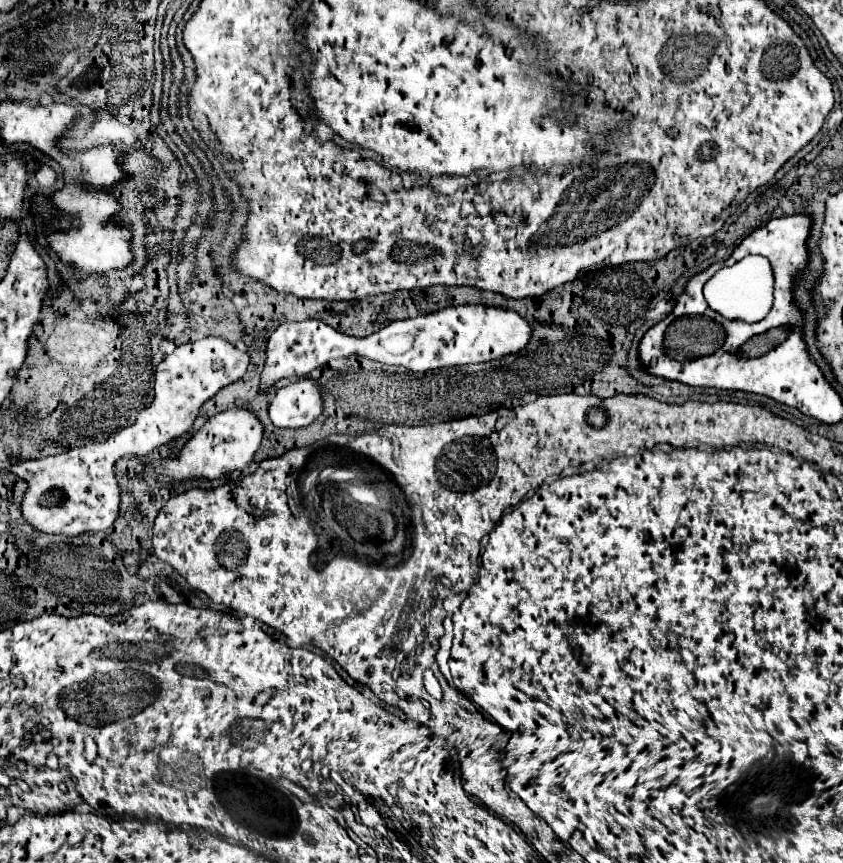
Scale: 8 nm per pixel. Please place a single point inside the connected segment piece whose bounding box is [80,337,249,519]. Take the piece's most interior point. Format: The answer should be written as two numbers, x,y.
194,372

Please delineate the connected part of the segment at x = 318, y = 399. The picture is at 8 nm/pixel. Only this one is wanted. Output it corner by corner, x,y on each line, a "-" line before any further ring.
301,377
297,383
277,389
269,403
271,423
279,429
307,427
325,411
321,383
313,377

